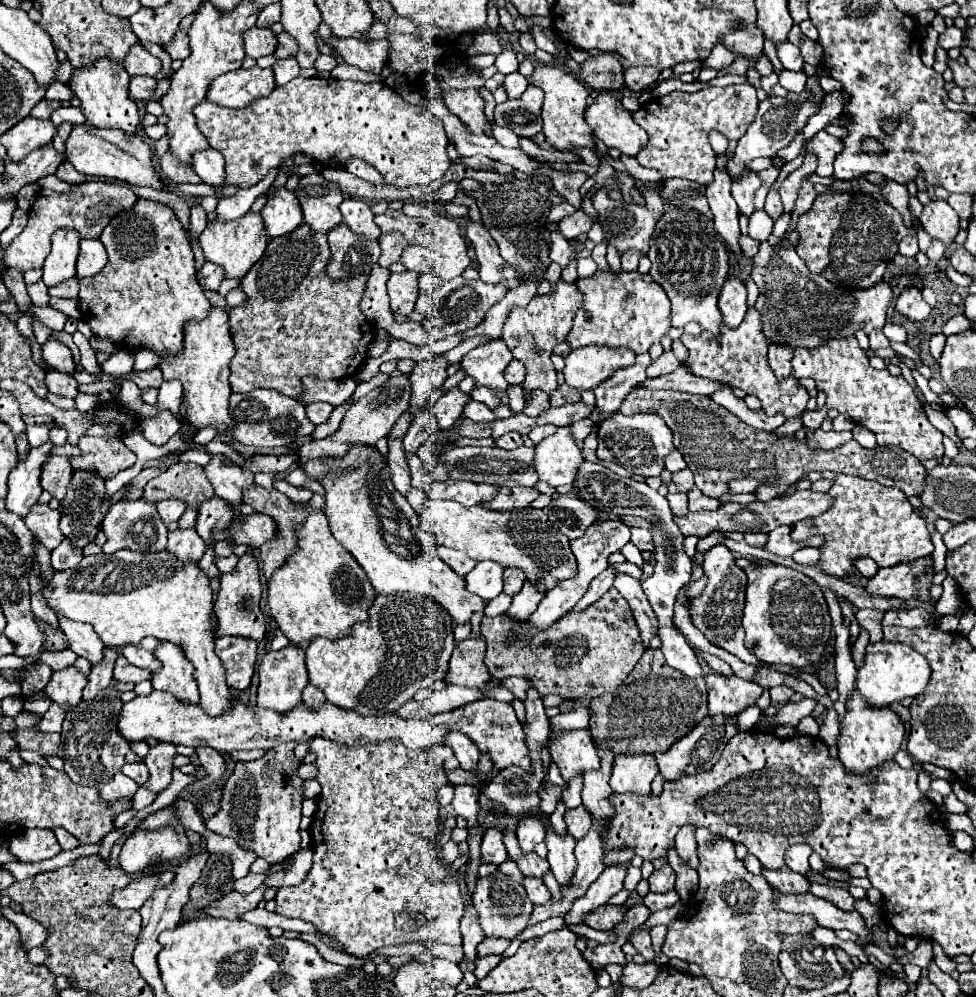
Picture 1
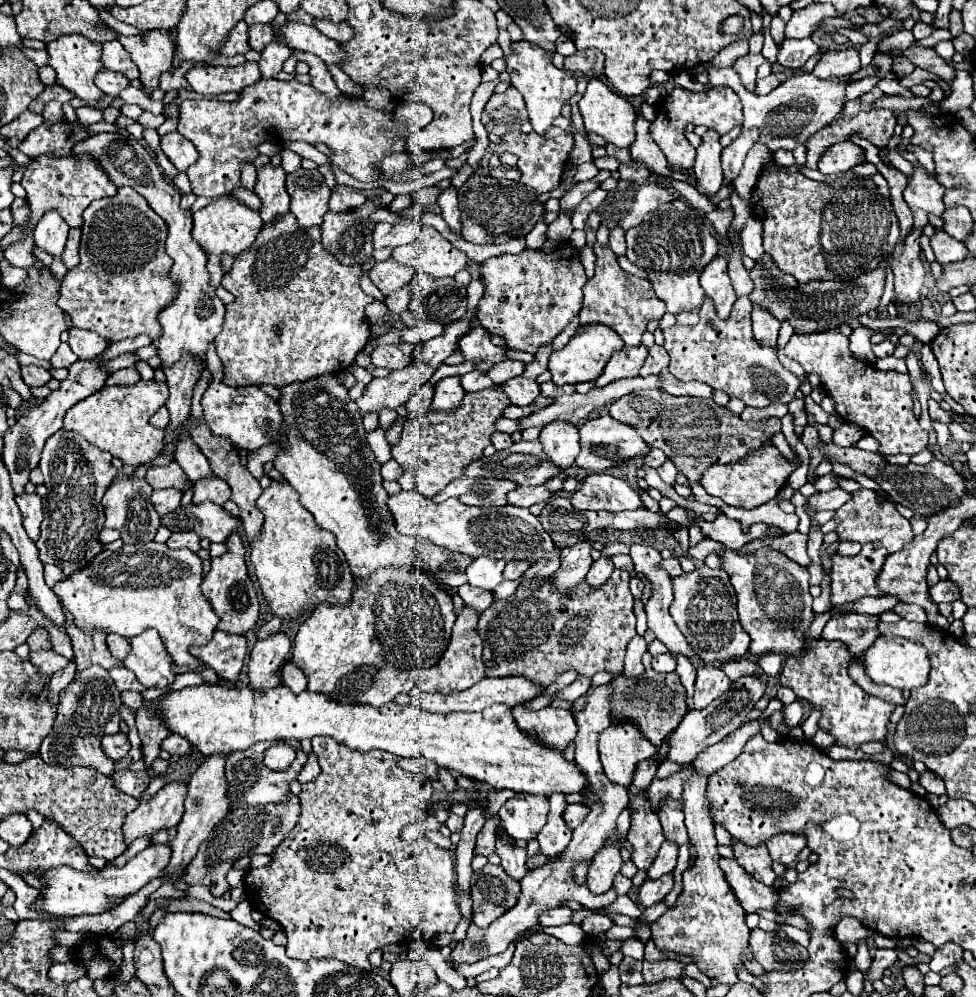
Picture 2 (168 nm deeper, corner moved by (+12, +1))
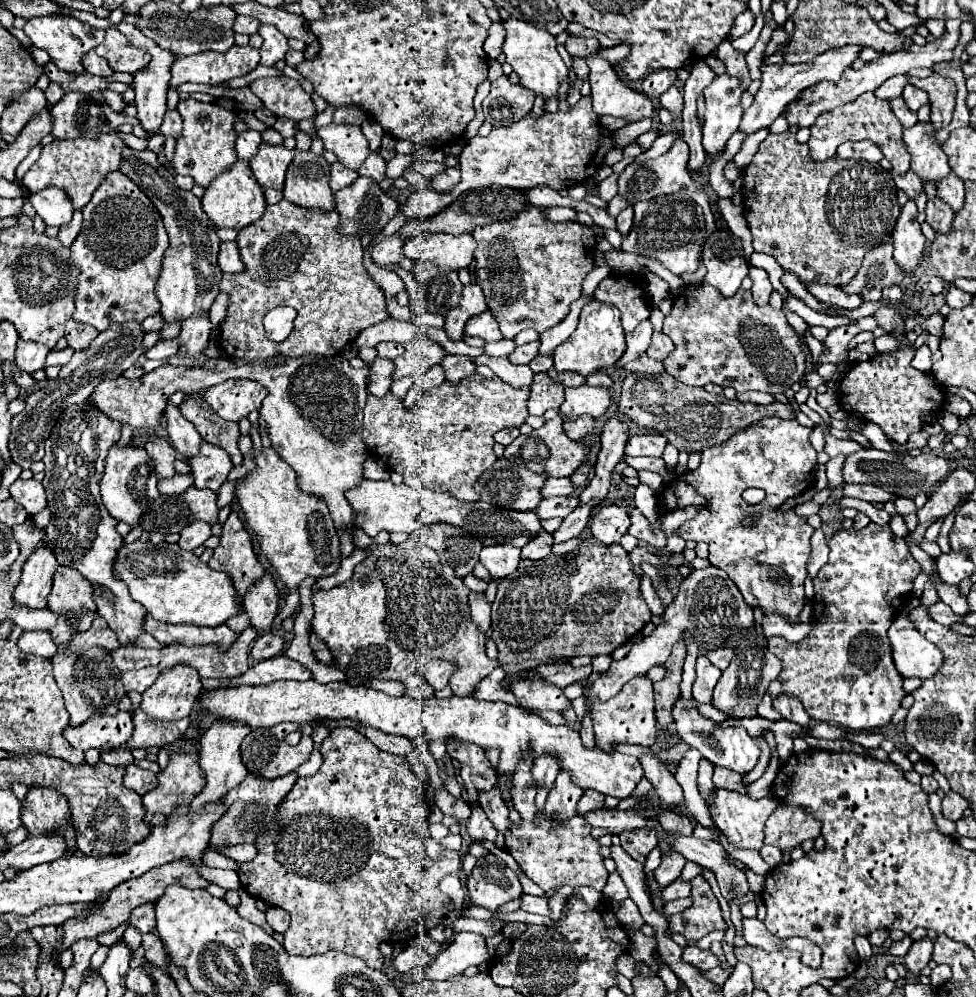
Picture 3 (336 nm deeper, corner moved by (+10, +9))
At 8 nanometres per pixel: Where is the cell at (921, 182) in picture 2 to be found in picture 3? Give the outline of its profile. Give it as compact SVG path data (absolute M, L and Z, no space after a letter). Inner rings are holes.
M917 123L903 131L903 141L911 153L911 171L925 181L941 181L951 169L941 145L935 139L935 127L931 123Z

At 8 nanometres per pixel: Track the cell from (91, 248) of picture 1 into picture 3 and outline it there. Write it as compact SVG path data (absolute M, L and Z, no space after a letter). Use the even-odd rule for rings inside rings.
M75 211L75 213L73 213L73 219L71 219L65 227L59 229L59 239L61 239L63 245L71 247L71 243L75 241L75 237L77 237L79 231L81 231L81 223L83 223L83 215L81 215L81 211Z

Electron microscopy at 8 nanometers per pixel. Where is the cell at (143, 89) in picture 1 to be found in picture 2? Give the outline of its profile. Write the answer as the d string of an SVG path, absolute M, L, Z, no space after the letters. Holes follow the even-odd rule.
M103 69L97 77L95 77L95 85L109 97L119 97L119 93L129 87L129 79L123 77L123 73L113 73Z

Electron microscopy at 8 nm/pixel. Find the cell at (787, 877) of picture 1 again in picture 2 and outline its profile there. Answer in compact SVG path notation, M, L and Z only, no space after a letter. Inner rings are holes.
M733 841L733 851L735 851L735 857L737 857L737 863L747 873L751 873L757 881L761 881L765 885L773 885L775 873L773 873L771 857L769 857L765 845L747 847L747 845L739 843L739 841Z

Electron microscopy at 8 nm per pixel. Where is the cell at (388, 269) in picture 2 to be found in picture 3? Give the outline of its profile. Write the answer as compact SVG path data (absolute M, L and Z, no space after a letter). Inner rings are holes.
M393 233L389 237L383 237L377 241L377 245L371 251L371 257L379 265L387 263L399 263L403 259L403 239L399 233Z

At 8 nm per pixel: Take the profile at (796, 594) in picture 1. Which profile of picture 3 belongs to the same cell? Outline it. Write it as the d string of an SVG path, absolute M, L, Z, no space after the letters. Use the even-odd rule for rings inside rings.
M769 417L757 421L749 429L737 431L725 443L707 447L701 465L695 471L675 475L671 481L663 483L657 495L659 519L655 525L651 525L639 509L629 511L629 533L661 551L667 545L661 517L669 511L695 507L699 515L679 527L679 537L685 541L707 543L709 563L727 571L749 607L759 605L765 615L789 615L795 621L803 609L803 581L807 577L811 551L809 539L815 529L807 523L807 517L797 515L795 509L781 511L781 505L807 491L815 481L813 467L817 465L817 453L809 443L809 435L811 427L803 427L795 419L783 421ZM747 487L765 489L765 499L757 505L747 505L741 497ZM739 515L759 517L751 527L743 527Z

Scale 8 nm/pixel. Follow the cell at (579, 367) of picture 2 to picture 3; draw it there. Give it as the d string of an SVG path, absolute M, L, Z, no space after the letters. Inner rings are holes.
M589 301L579 317L579 325L575 333L555 349L553 359L555 359L555 369L557 371L577 371L583 375L589 375L593 371L599 371L603 367L609 367L621 359L625 353L625 331L619 323L619 313L617 307L601 301Z

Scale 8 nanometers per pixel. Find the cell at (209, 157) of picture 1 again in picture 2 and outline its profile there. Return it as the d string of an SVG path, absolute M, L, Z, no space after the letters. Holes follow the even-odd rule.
M177 131L161 137L161 149L179 171L185 171L199 159L199 151L195 149L195 145Z

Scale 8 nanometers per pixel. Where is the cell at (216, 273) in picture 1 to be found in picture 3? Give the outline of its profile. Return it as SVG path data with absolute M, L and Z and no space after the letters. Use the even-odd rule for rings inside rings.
M221 241L219 267L221 267L223 273L241 273L243 265L241 265L241 259L239 259L237 241Z

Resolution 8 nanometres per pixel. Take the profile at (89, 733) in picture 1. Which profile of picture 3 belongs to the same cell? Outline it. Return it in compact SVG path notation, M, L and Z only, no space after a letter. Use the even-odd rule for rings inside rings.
M81 613L81 617L77 621L65 621L59 617L57 625L49 631L53 643L57 645L57 653L51 657L53 675L55 675L59 689L63 691L65 709L71 715L71 721L69 721L71 725L81 725L81 721L89 719L95 713L117 713L117 703L125 695L125 689L121 685L121 671L113 665L113 659L105 649L93 647L79 655L67 653L67 647L71 645L75 635L85 633L91 627L95 615L97 613Z

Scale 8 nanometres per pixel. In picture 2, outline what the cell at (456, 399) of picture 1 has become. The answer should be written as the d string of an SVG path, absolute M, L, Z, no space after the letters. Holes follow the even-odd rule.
M445 377L435 385L435 395L431 401L433 411L453 411L461 405L465 391L459 383L459 377Z

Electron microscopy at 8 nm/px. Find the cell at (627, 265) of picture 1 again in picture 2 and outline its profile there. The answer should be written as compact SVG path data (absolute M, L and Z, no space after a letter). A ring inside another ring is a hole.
M613 229L611 231L609 247L615 253L615 257L623 257L625 255L625 233L621 229Z

